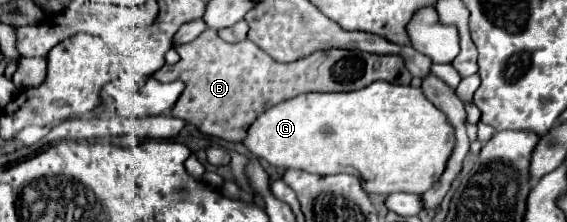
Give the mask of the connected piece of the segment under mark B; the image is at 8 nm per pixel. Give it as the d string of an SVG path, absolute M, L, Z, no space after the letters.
M206 29L194 41L180 45L176 51L180 61L176 65L164 65L158 69L158 73L152 75L160 83L178 79L186 85L170 113L188 123L194 123L204 135L214 135L226 141L242 141L250 123L264 109L300 93L356 91L378 79L396 85L408 85L412 79L400 55L328 49L316 51L294 63L278 63L248 39L230 45L222 41L214 29Z

